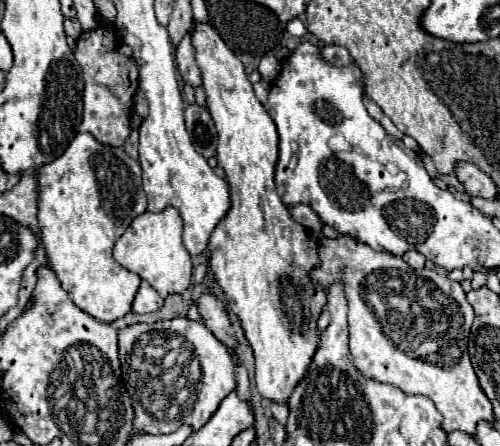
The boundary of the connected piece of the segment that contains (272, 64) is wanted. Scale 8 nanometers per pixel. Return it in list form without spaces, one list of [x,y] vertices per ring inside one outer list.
[[[274,55],[262,57],[258,71],[260,71],[260,75],[266,83],[272,83],[272,79],[276,79],[276,75],[280,75],[280,59],[274,57]]]

